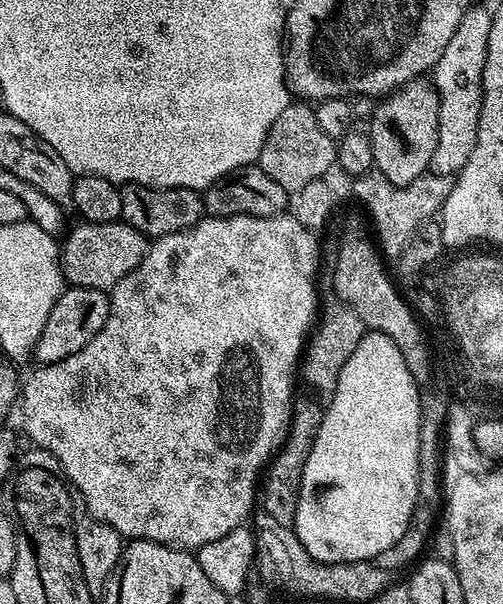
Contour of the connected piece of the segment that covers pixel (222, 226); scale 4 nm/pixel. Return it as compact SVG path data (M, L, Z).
M289 213L271 217L203 217L195 226L179 233L154 238L138 267L113 287L109 316L103 329L99 329L99 333L95 333L95 337L91 337L79 353L71 353L71 357L63 357L63 361L34 366L34 371L26 379L24 376L19 391L19 411L21 407L25 431L33 442L30 444L51 453L55 461L59 461L63 473L81 494L85 508L100 523L106 523L118 531L122 540L146 539L168 547L196 549L211 541L219 541L219 537L227 537L231 529L242 526L250 518L255 507L253 494L256 496L259 491L259 476L266 464L277 455L289 433L295 372L318 314L317 238L314 232L299 225L299 221L295 221Z

